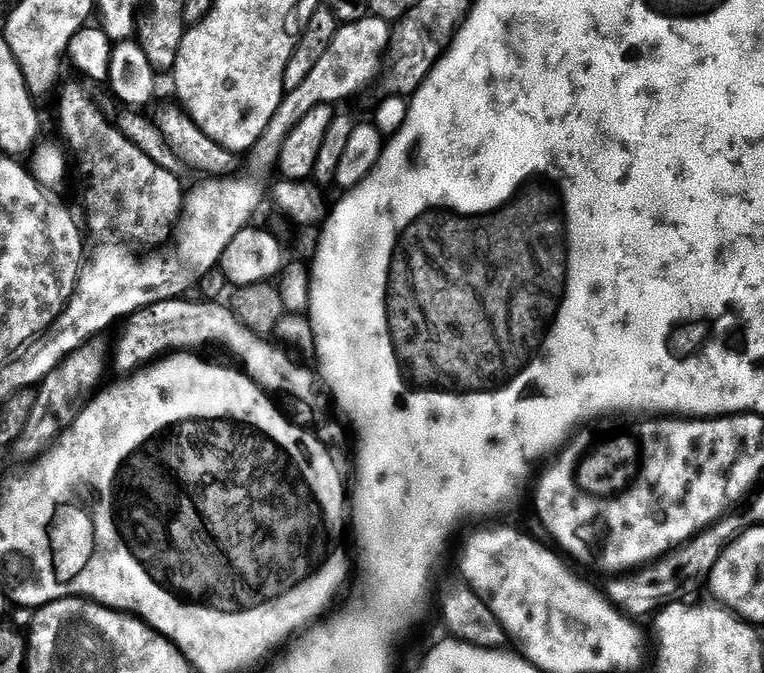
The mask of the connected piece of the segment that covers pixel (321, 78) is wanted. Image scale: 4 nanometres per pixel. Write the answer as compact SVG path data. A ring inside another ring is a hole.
M369 14L337 29L328 44L328 49L317 58L316 65L305 74L304 81L293 92L291 89L285 95L278 110L286 112L288 116L297 116L301 120L319 104L344 100L355 88L364 88L377 79L377 76L372 73L372 68L382 68L382 58L388 44L390 48L389 21Z

